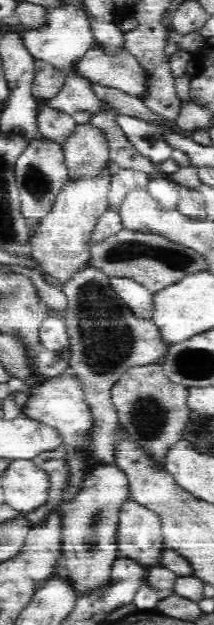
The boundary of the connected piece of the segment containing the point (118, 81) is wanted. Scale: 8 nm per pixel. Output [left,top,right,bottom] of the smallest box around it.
[79,46,153,102]

